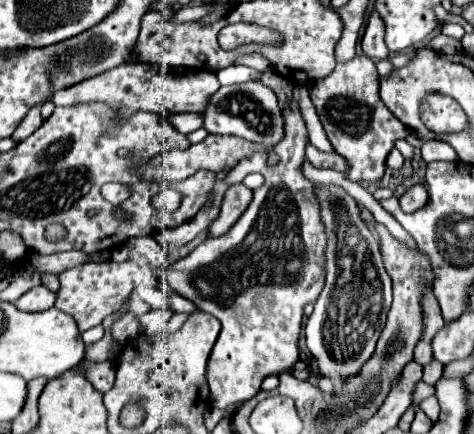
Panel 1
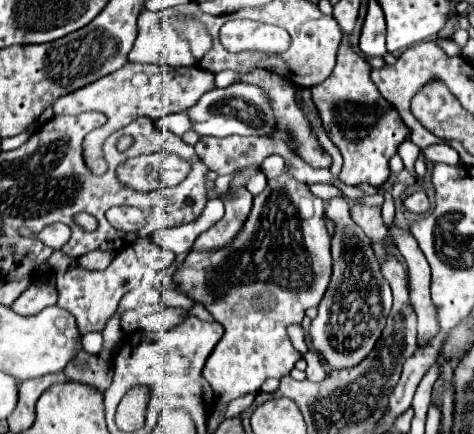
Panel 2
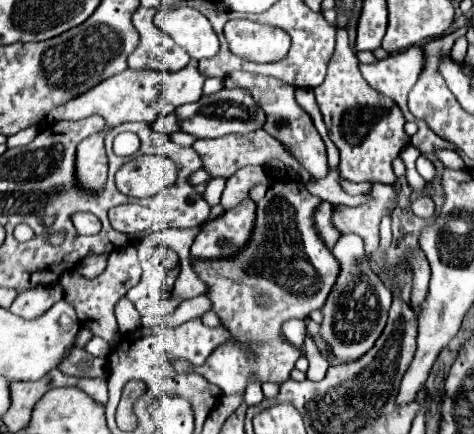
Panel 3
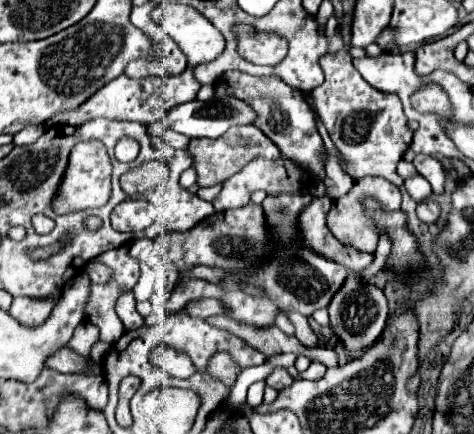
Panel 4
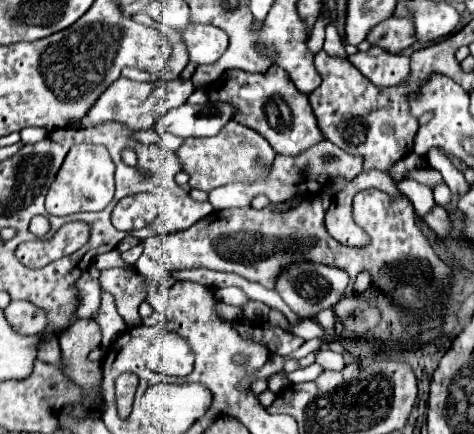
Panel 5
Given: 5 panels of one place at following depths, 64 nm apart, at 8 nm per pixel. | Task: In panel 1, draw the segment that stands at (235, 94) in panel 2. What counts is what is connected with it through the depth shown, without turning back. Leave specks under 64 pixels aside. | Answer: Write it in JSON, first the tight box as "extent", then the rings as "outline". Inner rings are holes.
{"extent":[202,82,284,148],"outline":[[[260,82],[222,86],[208,102],[208,108],[204,108],[202,118],[202,128],[208,134],[232,134],[250,142],[260,142],[268,148],[274,148],[284,136],[284,120],[278,108],[278,98],[268,86]]]}

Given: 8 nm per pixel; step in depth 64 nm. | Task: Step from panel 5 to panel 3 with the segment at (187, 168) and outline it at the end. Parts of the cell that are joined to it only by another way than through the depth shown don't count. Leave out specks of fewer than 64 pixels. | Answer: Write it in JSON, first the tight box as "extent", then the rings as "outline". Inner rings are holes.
{"extent":[194,130,310,184],"outline":[[[264,130],[248,132],[248,134],[230,134],[230,136],[222,136],[222,138],[214,138],[214,140],[202,138],[202,140],[194,142],[194,150],[200,154],[202,168],[208,172],[210,178],[230,178],[236,170],[240,170],[248,164],[268,164],[270,160],[282,160],[288,170],[288,176],[292,176],[292,180],[298,180],[302,184],[306,184],[310,180],[310,174],[304,172],[304,168],[300,164],[296,164],[296,160],[290,156],[290,152]]]}

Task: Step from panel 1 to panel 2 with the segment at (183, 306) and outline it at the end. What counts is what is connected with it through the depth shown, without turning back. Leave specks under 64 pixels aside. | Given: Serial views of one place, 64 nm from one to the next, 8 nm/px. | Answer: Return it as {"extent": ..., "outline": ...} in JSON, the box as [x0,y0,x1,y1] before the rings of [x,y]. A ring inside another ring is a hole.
{"extent":[162,288,192,308],"outline":[[[164,288],[162,290],[162,298],[166,300],[168,306],[184,306],[184,308],[190,308],[192,306],[192,300],[188,296],[184,296],[182,292],[178,292],[178,290]]]}

